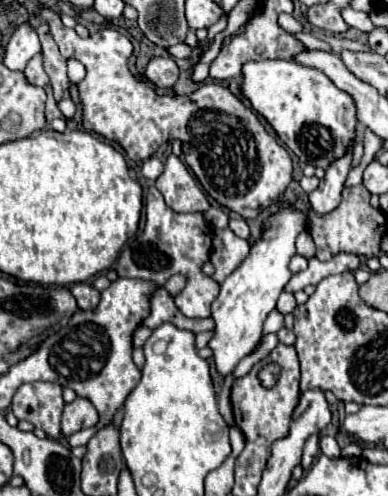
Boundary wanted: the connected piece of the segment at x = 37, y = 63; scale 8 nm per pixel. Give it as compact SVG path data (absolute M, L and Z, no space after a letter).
M38 52L38 54L28 62L24 74L26 74L26 78L30 80L30 84L36 84L36 86L46 86L46 84L48 84L48 74L46 74L46 70L44 70L44 66L42 66L42 52Z

